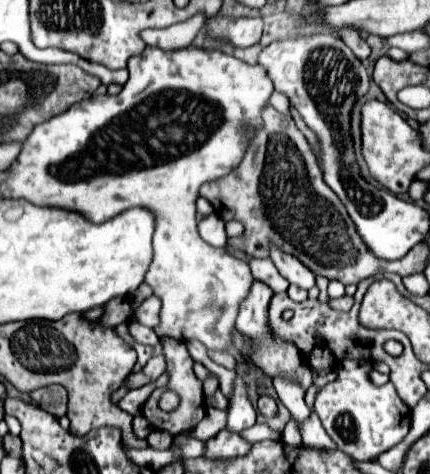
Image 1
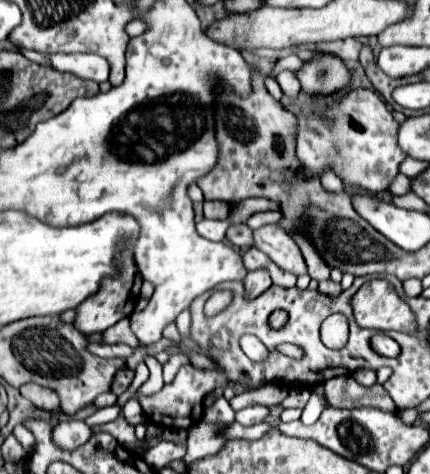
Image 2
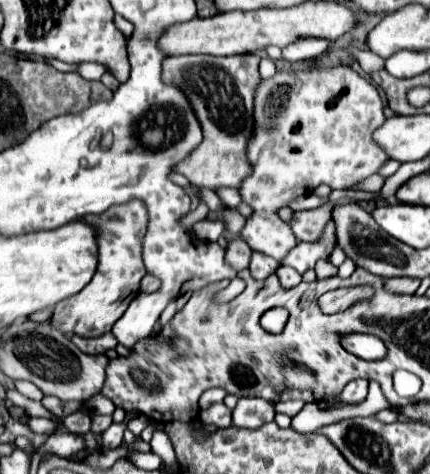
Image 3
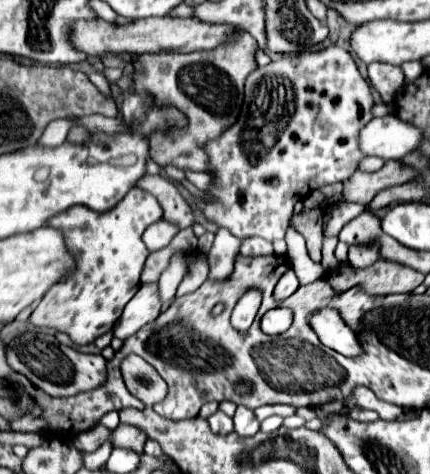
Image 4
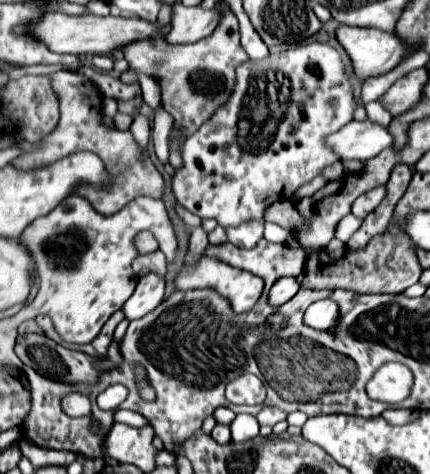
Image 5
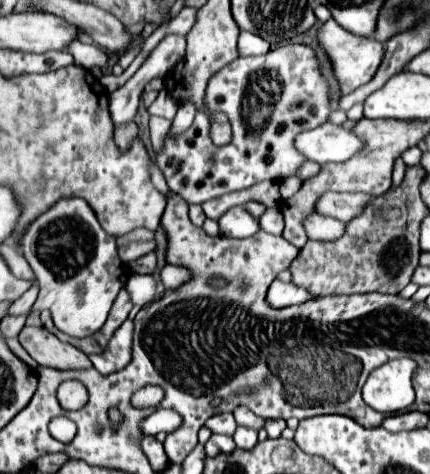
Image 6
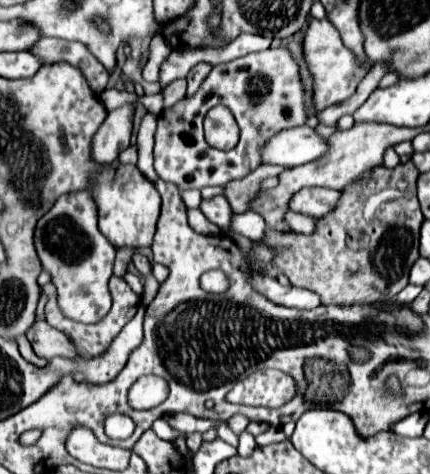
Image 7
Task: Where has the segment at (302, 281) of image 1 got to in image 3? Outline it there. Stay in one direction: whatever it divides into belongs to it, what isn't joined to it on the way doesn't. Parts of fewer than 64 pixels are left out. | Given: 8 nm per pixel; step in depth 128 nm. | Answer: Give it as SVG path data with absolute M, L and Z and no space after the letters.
M310 66L308 70L298 74L276 72L272 80L262 80L254 100L256 132L252 134L252 140L248 144L248 158L254 166L254 172L240 186L242 200L252 206L254 214L246 220L242 238L252 250L264 252L282 262L298 244L298 240L292 234L290 226L278 218L278 208L286 206L298 196L310 194L320 184L328 184L330 188L352 188L368 176L378 174L378 170L390 160L384 148L380 148L376 140L372 140L372 132L386 120L384 104L378 90L348 66L326 70L316 70L316 66Z

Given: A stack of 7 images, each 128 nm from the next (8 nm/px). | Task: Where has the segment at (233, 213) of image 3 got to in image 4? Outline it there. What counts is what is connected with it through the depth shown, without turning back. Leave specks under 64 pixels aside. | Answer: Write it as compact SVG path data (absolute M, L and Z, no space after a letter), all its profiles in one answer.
M146 174L140 182L138 188L150 192L162 206L164 216L168 218L168 222L176 224L178 228L188 228L194 224L194 212L192 208L186 204L186 200L178 194L176 186L162 178L162 176L150 176Z

